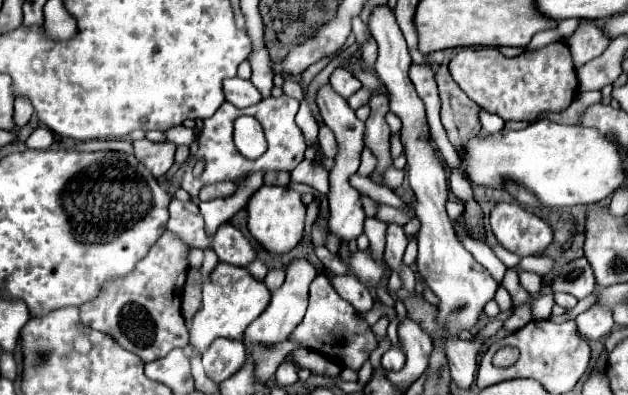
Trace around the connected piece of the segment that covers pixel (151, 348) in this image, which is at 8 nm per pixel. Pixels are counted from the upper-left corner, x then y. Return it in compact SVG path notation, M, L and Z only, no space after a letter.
M165 231L131 275L107 283L97 299L79 307L81 323L111 335L121 347L139 355L145 363L165 357L171 349L185 347L187 327L181 313L181 299L189 271L189 251L191 247L179 235Z

